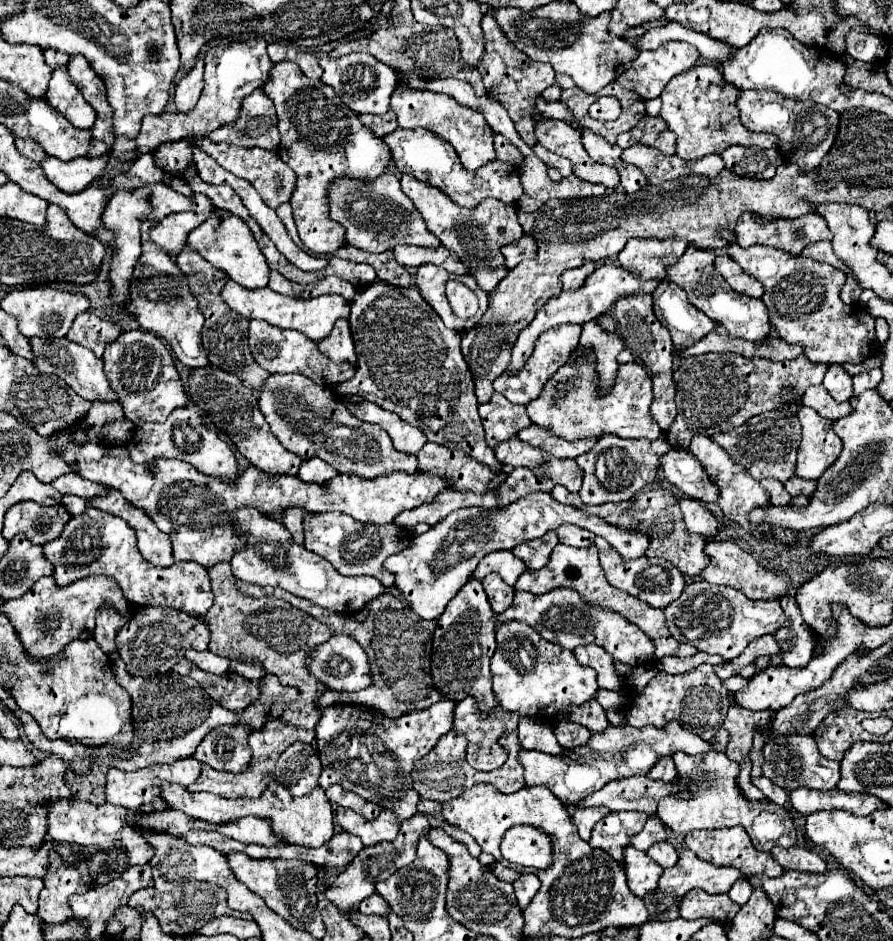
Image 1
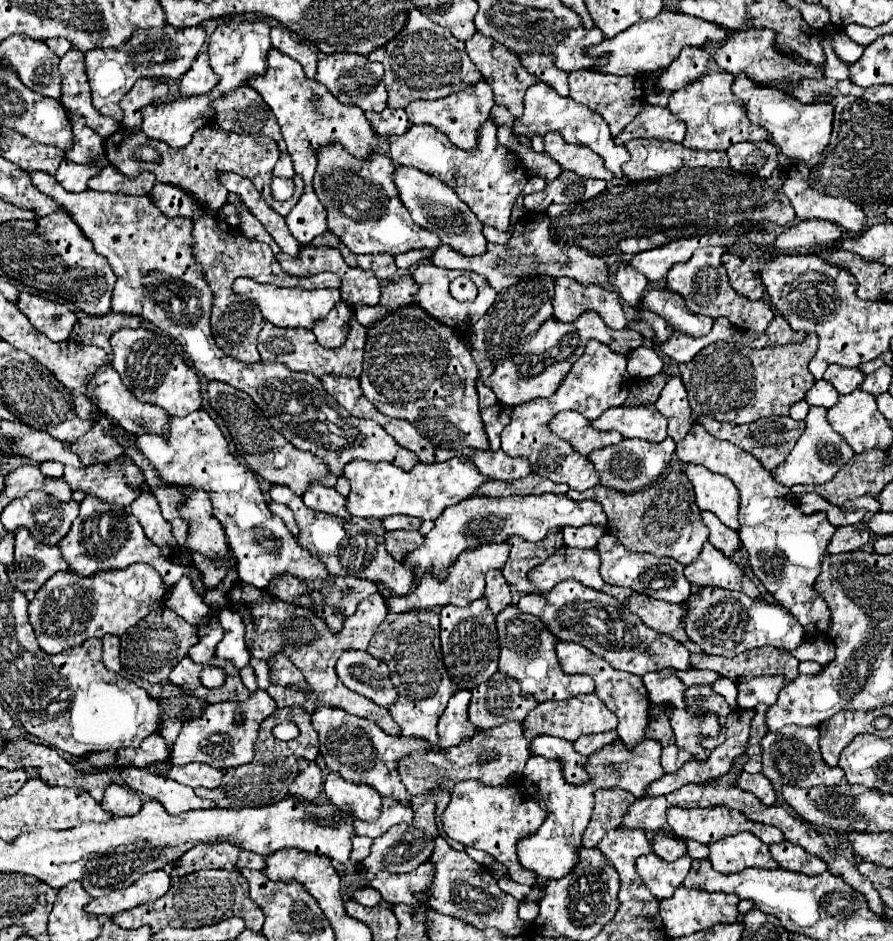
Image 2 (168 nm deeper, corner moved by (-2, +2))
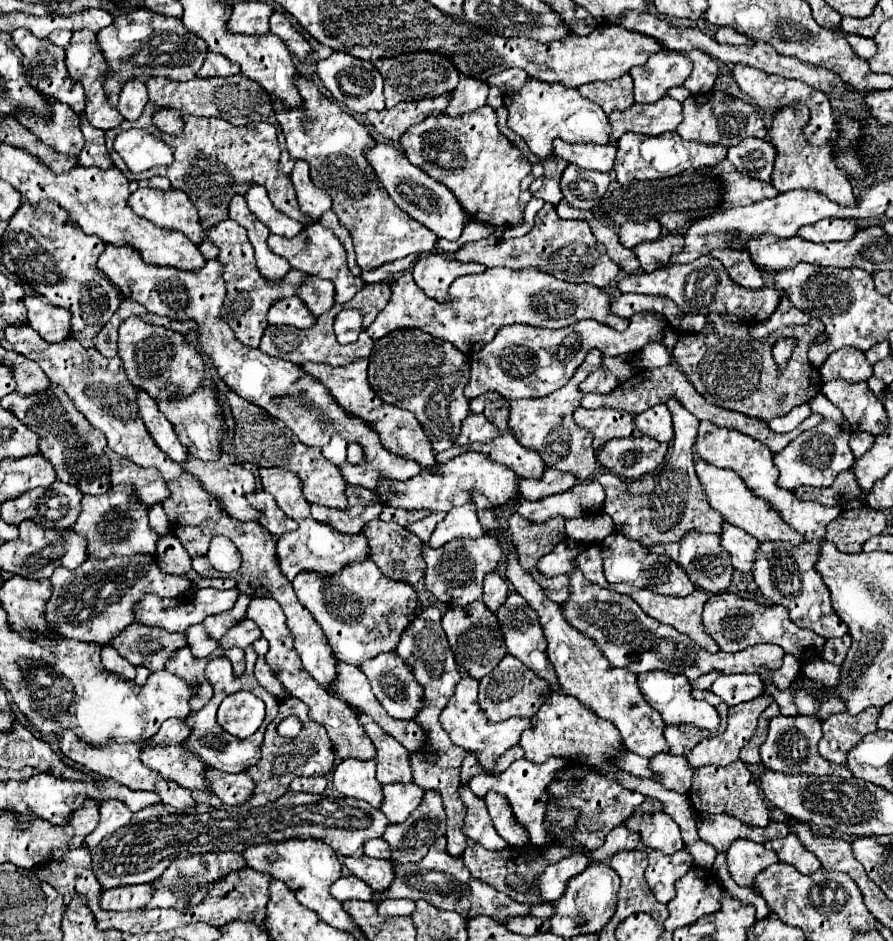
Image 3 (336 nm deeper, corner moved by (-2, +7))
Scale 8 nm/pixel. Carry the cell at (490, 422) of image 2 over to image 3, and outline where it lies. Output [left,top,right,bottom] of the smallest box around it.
[457,414,499,446]

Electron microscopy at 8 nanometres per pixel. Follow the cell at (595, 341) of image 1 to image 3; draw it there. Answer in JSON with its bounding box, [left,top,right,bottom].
[509,350,603,480]

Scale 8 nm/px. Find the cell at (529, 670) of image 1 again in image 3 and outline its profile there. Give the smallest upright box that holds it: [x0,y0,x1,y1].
[495,592,561,692]

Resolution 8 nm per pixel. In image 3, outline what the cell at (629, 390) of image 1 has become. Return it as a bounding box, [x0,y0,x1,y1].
[633,406,673,442]

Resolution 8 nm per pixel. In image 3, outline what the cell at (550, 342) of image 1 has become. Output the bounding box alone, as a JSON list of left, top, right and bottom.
[465,314,663,400]

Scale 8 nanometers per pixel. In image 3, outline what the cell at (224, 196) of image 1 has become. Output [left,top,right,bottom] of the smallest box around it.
[267,224,365,304]

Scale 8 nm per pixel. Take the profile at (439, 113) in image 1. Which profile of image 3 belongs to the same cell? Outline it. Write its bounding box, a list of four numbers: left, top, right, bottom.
[441,78,489,118]

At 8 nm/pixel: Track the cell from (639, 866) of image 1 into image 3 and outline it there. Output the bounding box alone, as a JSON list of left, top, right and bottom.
[645,850,693,904]

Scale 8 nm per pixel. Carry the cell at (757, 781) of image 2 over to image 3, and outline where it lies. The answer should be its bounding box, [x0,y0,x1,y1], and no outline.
[689,760,769,826]

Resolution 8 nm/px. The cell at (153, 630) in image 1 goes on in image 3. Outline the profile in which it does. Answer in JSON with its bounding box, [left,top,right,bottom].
[111,622,187,672]

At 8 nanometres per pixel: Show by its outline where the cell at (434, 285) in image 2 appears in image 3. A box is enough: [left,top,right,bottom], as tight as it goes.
[413,254,483,302]

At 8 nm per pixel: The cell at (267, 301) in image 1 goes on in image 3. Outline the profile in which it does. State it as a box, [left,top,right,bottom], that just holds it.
[269,296,313,328]

